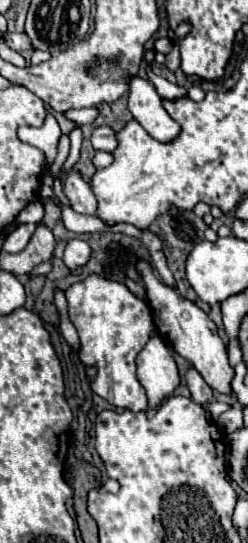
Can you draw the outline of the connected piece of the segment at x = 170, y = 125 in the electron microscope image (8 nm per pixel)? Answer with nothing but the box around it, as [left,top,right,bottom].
[128,76,180,142]

